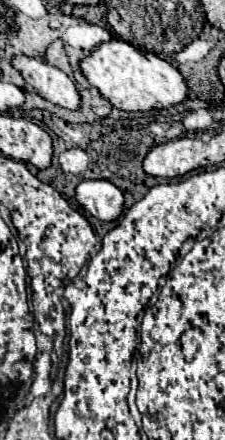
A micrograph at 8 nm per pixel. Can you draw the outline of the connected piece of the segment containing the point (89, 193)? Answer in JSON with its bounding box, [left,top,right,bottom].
[75,180,123,222]

